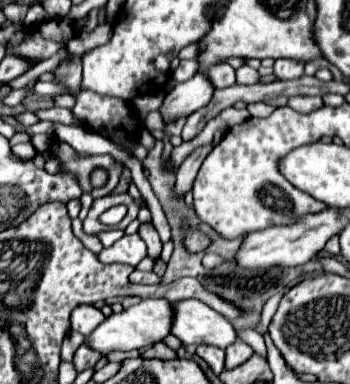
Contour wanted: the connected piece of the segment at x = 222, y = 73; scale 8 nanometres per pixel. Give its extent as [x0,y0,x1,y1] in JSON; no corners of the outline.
[198,63,236,89]

